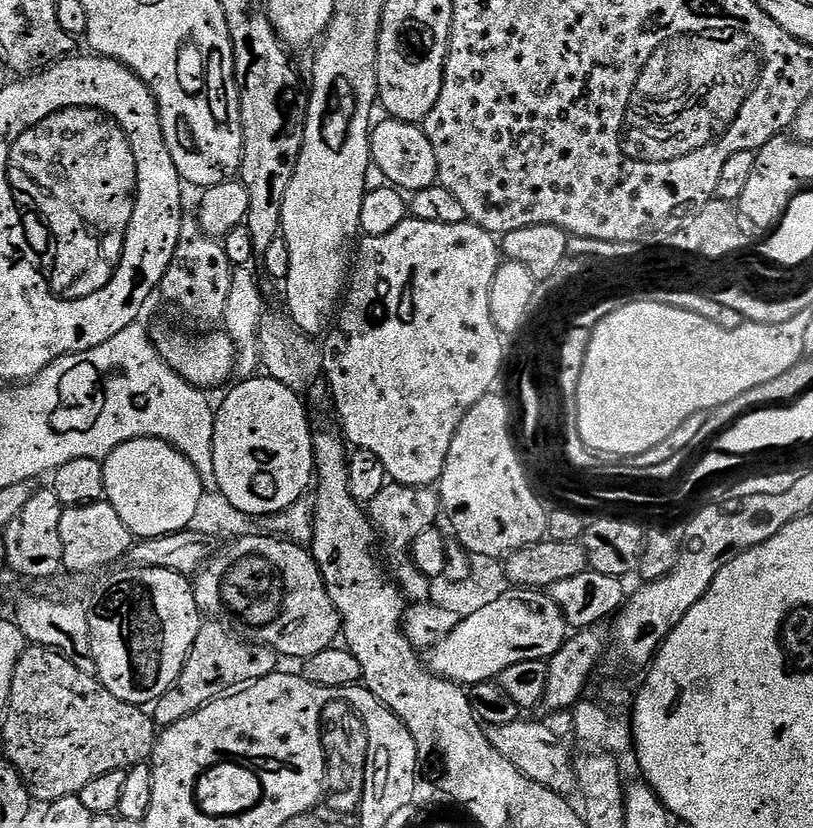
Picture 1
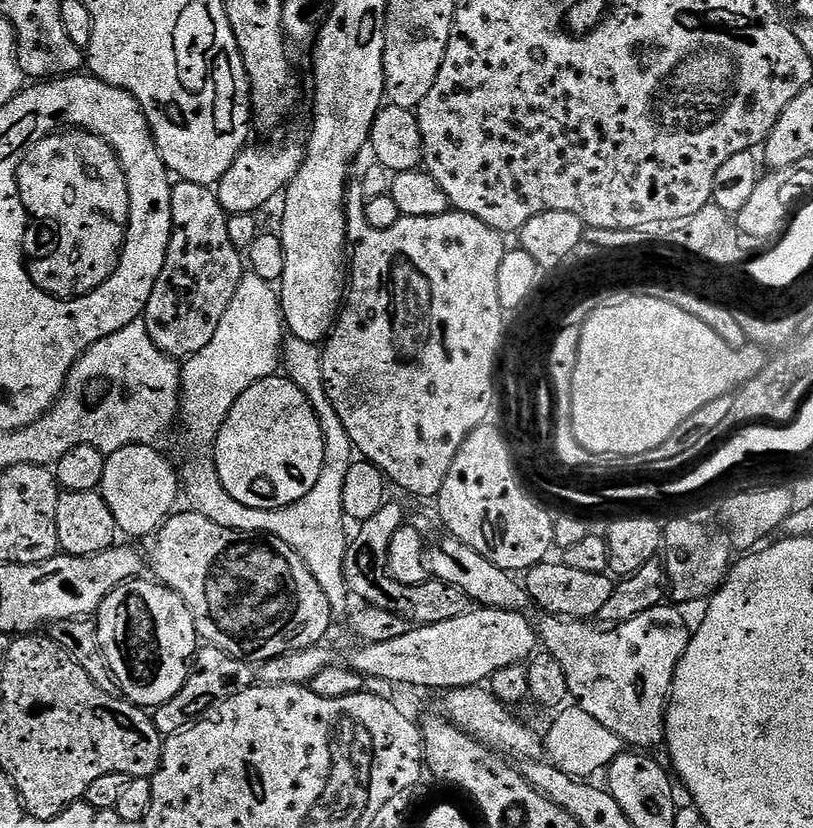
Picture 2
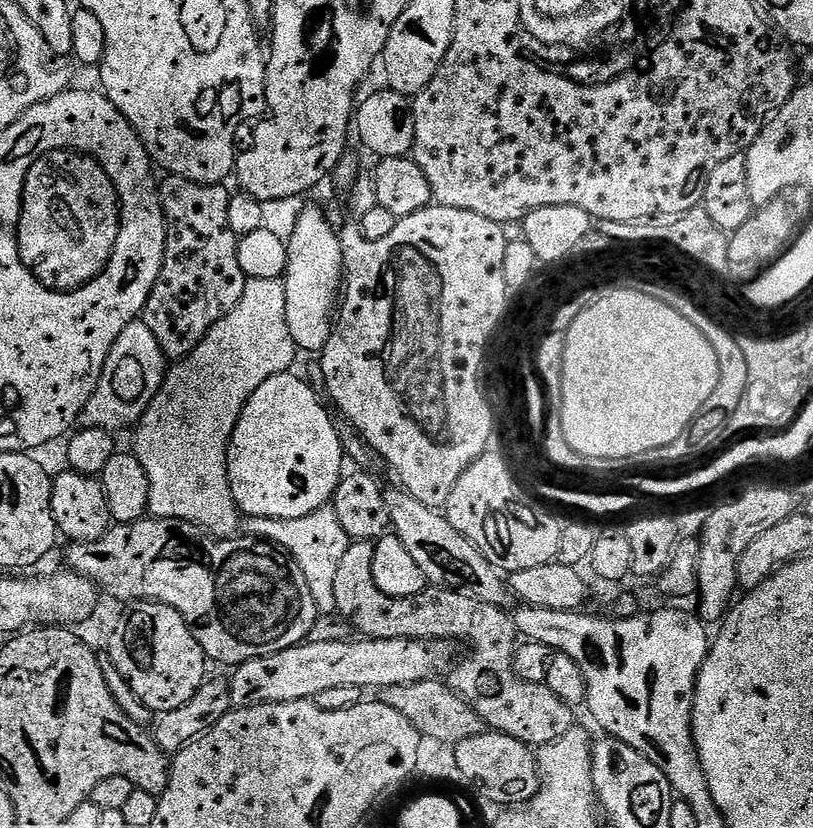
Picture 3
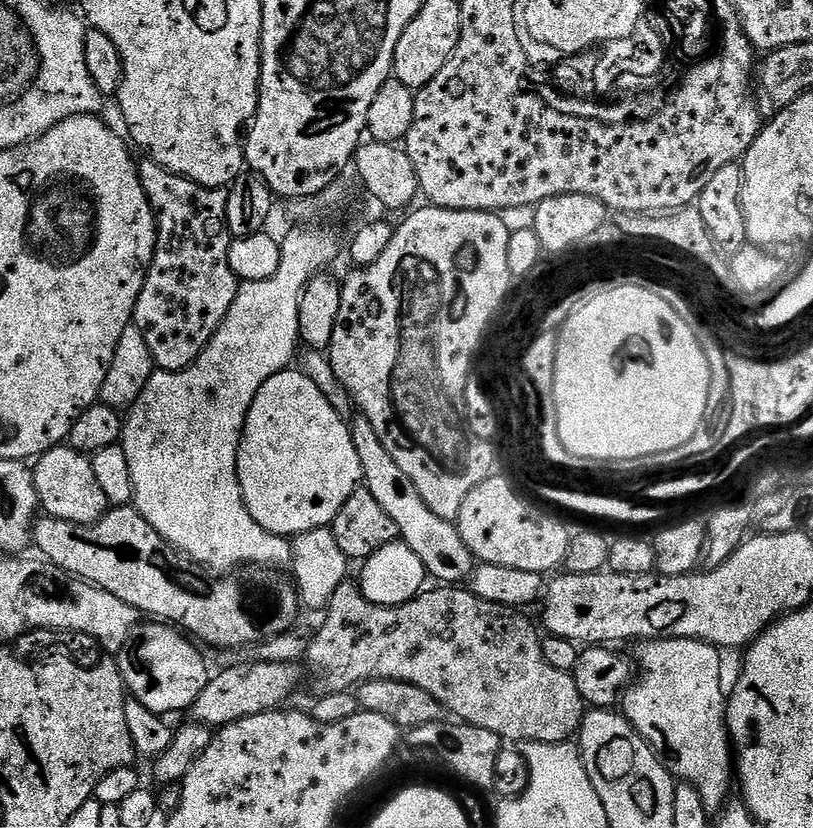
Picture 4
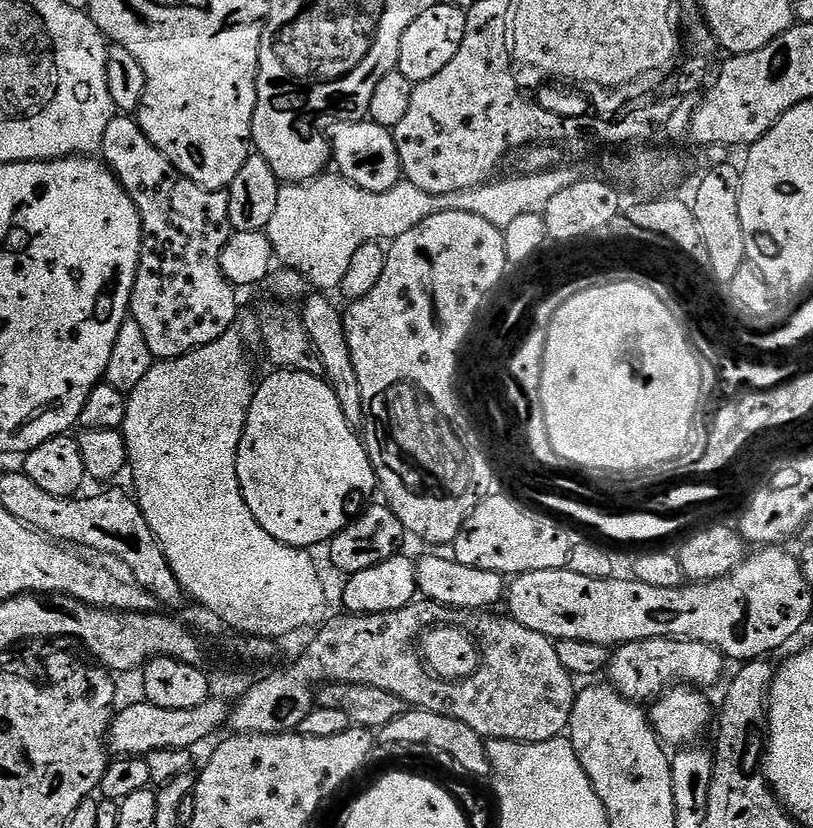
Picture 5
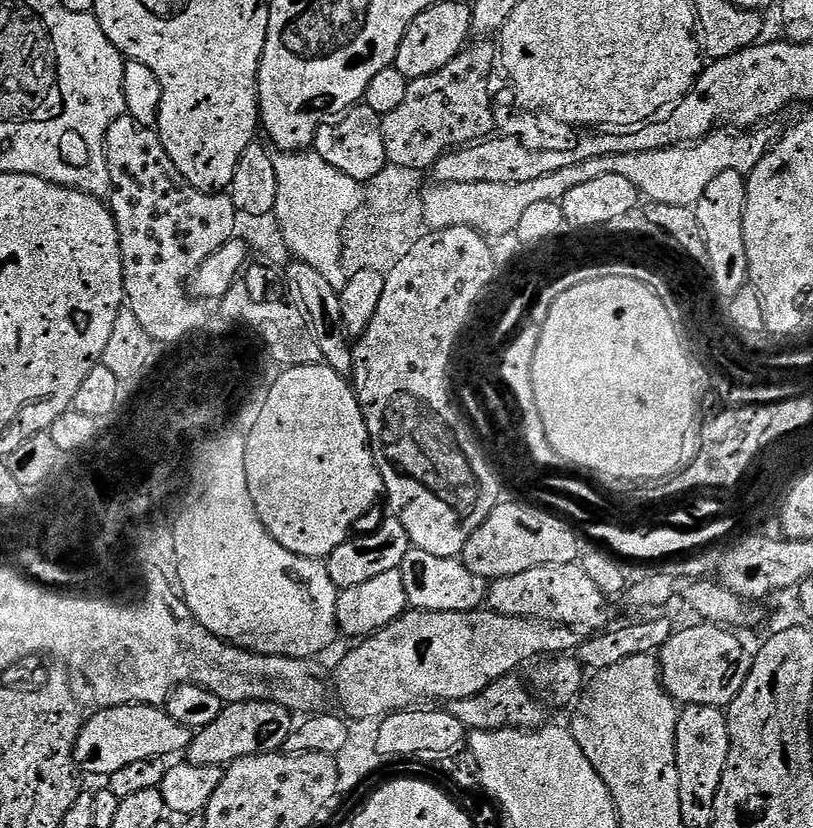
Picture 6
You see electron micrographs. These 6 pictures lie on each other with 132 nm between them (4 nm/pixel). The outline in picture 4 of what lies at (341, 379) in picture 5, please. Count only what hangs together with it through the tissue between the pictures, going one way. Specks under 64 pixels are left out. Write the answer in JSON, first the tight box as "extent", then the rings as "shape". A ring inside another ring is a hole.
{"extent":[350,414,474,586],"shape":[[[356,414],[350,421],[352,429],[352,441],[354,450],[358,450],[358,462],[362,462],[362,484],[378,498],[378,503],[386,514],[390,514],[390,519],[394,521],[394,526],[398,526],[400,531],[399,539],[404,541],[418,558],[422,558],[422,566],[427,570],[429,577],[433,581],[444,586],[460,586],[471,577],[474,571],[474,557],[472,551],[462,542],[460,530],[451,520],[438,518],[426,502],[422,502],[422,494],[418,494],[418,486],[398,470],[398,462],[386,450],[382,438],[374,430],[374,426],[363,414]]]}

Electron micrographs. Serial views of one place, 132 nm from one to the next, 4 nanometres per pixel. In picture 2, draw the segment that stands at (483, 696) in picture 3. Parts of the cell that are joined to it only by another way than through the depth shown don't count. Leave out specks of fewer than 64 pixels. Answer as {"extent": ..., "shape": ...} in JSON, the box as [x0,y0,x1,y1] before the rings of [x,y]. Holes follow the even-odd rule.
{"extent":[344,502,462,625],"shape":[[[386,502],[374,518],[363,521],[354,539],[345,550],[344,578],[348,584],[348,591],[353,597],[370,607],[392,611],[394,615],[411,621],[413,625],[437,624],[446,622],[450,618],[458,618],[462,611],[461,597],[455,588],[441,584],[439,580],[429,579],[427,584],[406,586],[388,575],[388,555],[390,554],[390,538],[398,534],[398,530],[405,527],[406,511],[402,506],[393,502]]]}

